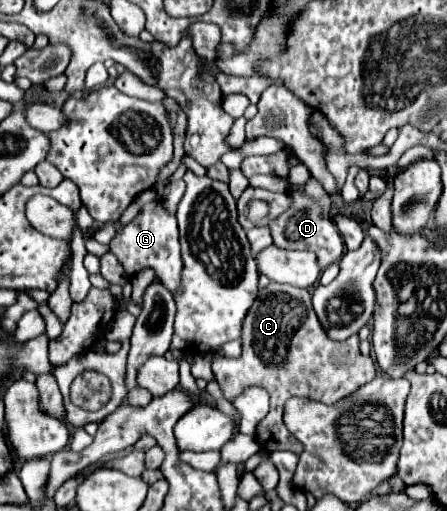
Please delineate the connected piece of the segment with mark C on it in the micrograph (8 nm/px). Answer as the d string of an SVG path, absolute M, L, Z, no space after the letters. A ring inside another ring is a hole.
M270 282L258 292L258 298L242 322L242 354L238 358L214 354L212 372L224 398L230 402L250 386L264 388L272 404L266 418L256 426L258 444L268 452L290 450L302 454L304 446L298 444L282 420L286 400L300 396L322 404L334 404L370 382L376 376L376 368L370 356L360 354L358 344L358 336L330 342L330 338L322 334L322 326L312 310L310 290Z

